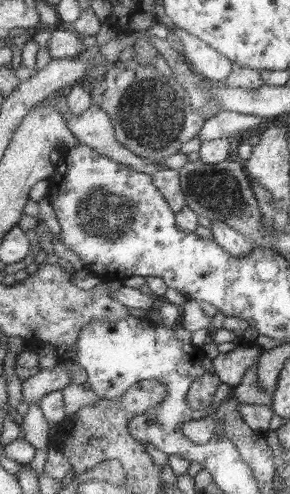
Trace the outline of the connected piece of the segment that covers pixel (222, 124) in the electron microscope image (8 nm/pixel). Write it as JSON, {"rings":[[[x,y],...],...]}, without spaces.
{"rings":[[[219,110],[216,115],[206,119],[198,130],[198,139],[203,142],[219,138],[238,137],[245,131],[260,129],[260,122],[266,120],[258,115],[244,115],[234,111]]]}

